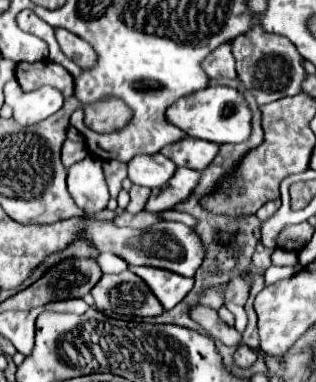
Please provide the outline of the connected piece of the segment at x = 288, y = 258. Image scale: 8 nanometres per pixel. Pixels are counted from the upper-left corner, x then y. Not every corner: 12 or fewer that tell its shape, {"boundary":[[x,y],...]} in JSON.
{"boundary":[[274,249],[274,265],[296,265],[298,255],[294,251]]}

